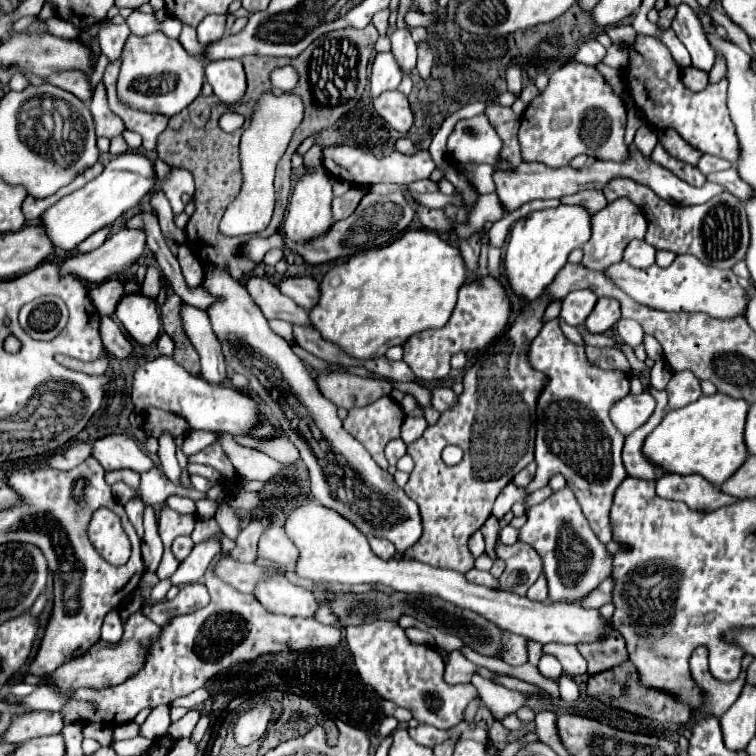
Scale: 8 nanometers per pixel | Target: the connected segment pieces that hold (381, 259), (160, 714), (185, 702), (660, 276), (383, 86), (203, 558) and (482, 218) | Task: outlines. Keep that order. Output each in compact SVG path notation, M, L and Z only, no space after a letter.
M408 230L392 244L352 256L348 262L332 268L320 284L320 302L308 314L312 326L322 332L324 340L338 344L350 356L360 360L380 358L390 346L404 344L422 330L442 328L456 306L458 290L466 282L466 274L464 258L456 246L430 230Z
M158 706L152 710L152 714L146 718L146 722L140 726L140 736L156 740L164 736L164 732L170 726L170 716L168 716L168 706Z
M202 688L202 690L196 690L196 692L188 694L188 696L182 696L182 698L174 700L170 706L184 706L184 708L194 708L194 706L198 706L198 704L206 702L208 698L210 698L210 692Z
M690 254L676 256L676 260L668 268L660 268L658 264L654 264L650 268L638 270L622 260L618 264L612 264L604 274L610 276L618 284L618 288L622 288L636 302L650 308L666 312L704 312L720 320L746 316L748 300L744 288L736 280L736 274L732 270L710 268Z
M378 52L372 64L372 74L370 74L370 88L372 96L380 96L380 92L394 90L398 88L404 72L400 70L394 54L388 52Z
M214 538L196 544L196 546L192 548L192 552L188 554L188 558L186 558L184 562L180 562L178 570L170 576L172 584L184 586L184 584L188 584L188 582L198 582L198 580L204 576L208 564L210 564L210 560L212 560L212 556L218 554L218 552L220 552L220 544L218 544L218 540L214 540Z
M484 194L478 198L476 206L470 210L470 218L468 224L460 224L456 228L456 234L460 236L472 236L476 234L486 222L494 222L496 218L504 218L506 210L498 198L498 194Z

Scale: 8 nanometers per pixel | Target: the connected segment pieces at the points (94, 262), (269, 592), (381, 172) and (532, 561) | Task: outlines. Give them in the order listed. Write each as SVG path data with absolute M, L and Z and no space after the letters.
M120 230L116 234L112 234L110 238L106 238L106 242L86 254L72 254L68 256L62 264L60 264L60 276L74 276L78 280L84 280L88 284L98 284L104 282L106 278L114 276L114 274L122 274L126 268L130 268L142 254L146 246L146 234L142 230Z
M266 580L266 584L258 584L254 594L266 604L266 608L286 616L314 618L318 610L318 600L288 580Z
M334 146L334 148L324 148L324 168L330 172L332 178L336 180L346 180L352 186L366 186L366 184L380 184L380 182L394 182L394 184L412 184L416 180L428 178L432 170L436 168L430 154L426 150L416 152L414 156L400 154L394 150L390 156L376 158L374 154L360 150L360 148L350 148L350 146Z
M498 542L496 556L506 562L506 570L500 576L502 590L526 596L528 588L534 584L534 580L538 580L542 572L542 560L538 552L522 542L516 542L512 546L504 546Z

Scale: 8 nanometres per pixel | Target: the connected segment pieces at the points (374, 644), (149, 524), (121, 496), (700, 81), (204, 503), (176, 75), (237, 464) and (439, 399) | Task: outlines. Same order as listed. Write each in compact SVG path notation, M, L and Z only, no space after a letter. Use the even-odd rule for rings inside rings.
M374 620L374 624L360 624L360 626L350 626L346 628L346 640L348 646L352 650L358 674L362 676L362 680L366 684L370 684L384 700L396 702L402 708L408 708L414 718L418 722L426 722L430 726L436 726L440 730L448 730L454 728L456 724L460 724L464 720L464 710L466 706L474 700L480 698L478 690L472 684L456 684L456 686L448 686L444 682L444 662L440 658L440 654L432 648L432 646L420 646L420 644L412 644L406 634L404 628L400 628L400 624L386 624L386 620Z
M144 504L144 538L142 538L142 556L148 572L156 572L162 558L162 540L156 532L156 514L150 504Z
M116 482L114 486L112 486L112 494L114 494L114 498L118 500L118 502L122 502L122 504L126 504L126 502L130 502L130 500L142 500L140 498L140 490L134 490L134 488L130 488L128 484L124 484L124 482Z
M688 66L688 68L682 70L682 82L684 82L684 86L688 90L698 92L698 90L704 90L706 88L708 74L702 72L702 70L698 70L698 68L694 68L694 66Z
M206 498L206 500L198 500L198 502L196 502L196 508L198 508L198 516L212 518L212 516L216 514L216 508L218 508L218 504Z
M162 32L138 38L128 36L122 51L122 68L118 78L118 96L132 108L146 112L158 112L174 116L196 100L204 82L204 64L190 56L178 40L164 36ZM148 90L162 90L162 94L150 94Z
M222 432L220 434L220 446L224 448L226 456L230 458L238 480L268 480L270 476L274 476L274 472L282 470L282 464L272 460L270 456L252 450L252 448L244 448L238 446L230 434Z
M442 386L432 388L432 398L430 398L430 402L432 402L432 406L434 406L438 412L444 412L444 408L450 408L450 404L454 404L454 400L456 400L456 394L454 394L452 390L442 388Z

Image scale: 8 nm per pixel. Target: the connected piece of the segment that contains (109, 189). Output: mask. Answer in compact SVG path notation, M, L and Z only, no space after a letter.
M126 152L120 156L112 156L98 178L90 180L80 190L60 198L40 216L42 230L46 232L50 244L54 244L56 250L70 252L90 234L104 226L110 226L118 216L136 206L144 194L152 192L154 180L154 164L146 154Z

